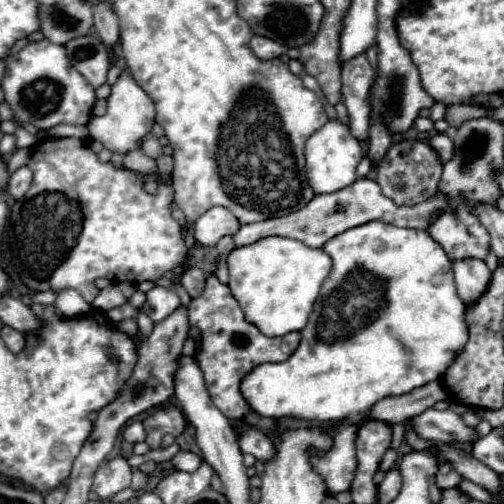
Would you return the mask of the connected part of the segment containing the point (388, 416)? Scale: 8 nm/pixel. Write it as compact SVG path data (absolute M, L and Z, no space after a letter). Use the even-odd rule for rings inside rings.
M434 380L434 382L428 382L428 384L416 388L416 390L408 392L408 394L380 400L372 408L370 418L382 420L386 424L406 422L408 418L422 414L424 410L432 408L436 402L446 400L446 398L448 398L448 394L446 394L446 390L442 390L442 382Z

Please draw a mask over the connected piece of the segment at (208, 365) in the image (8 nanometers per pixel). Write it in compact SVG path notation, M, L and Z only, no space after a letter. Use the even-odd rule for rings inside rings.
M214 274L206 280L202 296L190 302L188 318L190 336L196 342L196 360L204 372L210 398L214 406L220 408L220 412L230 420L242 418L246 412L250 412L250 404L240 392L240 382L244 380L244 376L260 364L284 362L286 358L290 358L290 354L294 354L300 344L298 332L290 332L280 338L268 338L256 326L248 324L244 320L244 312L230 294L230 288L220 284Z

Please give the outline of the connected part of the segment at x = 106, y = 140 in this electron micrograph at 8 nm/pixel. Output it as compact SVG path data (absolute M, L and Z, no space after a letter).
M124 72L118 82L112 86L112 94L108 98L108 110L104 116L90 120L88 130L90 136L98 142L102 142L102 146L110 152L120 152L120 154L128 154L132 150L136 150L142 140L152 132L154 126L154 102L148 98L148 94L136 84L136 80L132 78L130 72Z

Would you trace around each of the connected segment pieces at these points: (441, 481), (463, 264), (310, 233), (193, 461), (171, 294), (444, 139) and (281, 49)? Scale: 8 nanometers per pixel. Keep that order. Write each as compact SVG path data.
M442 462L440 470L436 474L436 482L438 482L438 488L442 488L442 490L456 488L462 482L462 476L450 466L450 462Z
M460 260L454 262L454 276L458 296L466 306L474 302L474 298L482 298L486 294L486 282L490 282L490 270L482 260Z
M358 178L354 184L338 190L338 192L320 194L320 196L312 198L302 210L296 210L294 214L286 214L282 218L268 218L264 222L256 222L256 224L244 224L234 234L234 240L236 240L236 246L246 246L246 244L254 244L260 238L266 238L266 236L286 236L286 238L300 240L310 248L322 248L330 238L334 238L354 226L372 222L372 220L380 220L380 222L388 222L388 224L404 226L404 228L426 228L430 224L432 216L444 208L444 204L446 204L446 200L442 196L434 196L418 206L398 208L394 202L390 202L390 198L386 198L382 194L378 182L368 180L368 178Z
M178 452L174 458L174 466L184 472L194 472L202 464L202 458L194 452Z
M156 286L146 296L148 298L146 304L142 306L142 312L146 312L154 322L162 322L180 306L180 298L172 288Z
M432 136L432 138L428 140L428 146L430 146L434 152L438 152L440 160L444 160L444 162L450 160L452 154L454 154L454 144L452 144L450 136Z
M252 36L250 48L260 60L272 60L286 52L286 46L278 46L278 42L274 42L270 38L262 38L262 36Z

